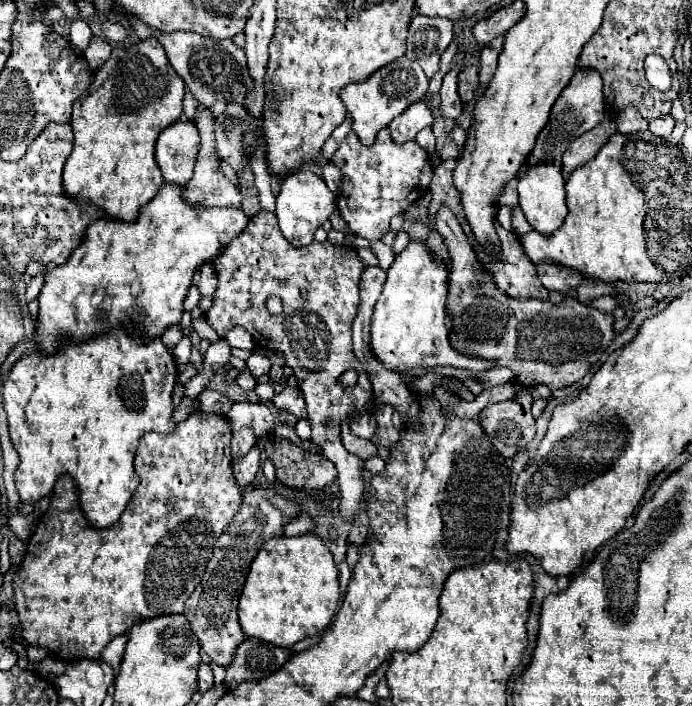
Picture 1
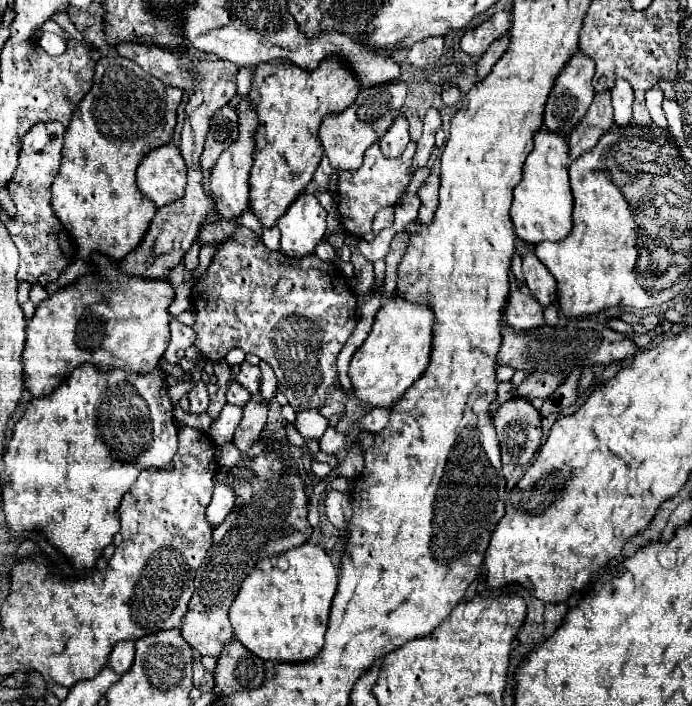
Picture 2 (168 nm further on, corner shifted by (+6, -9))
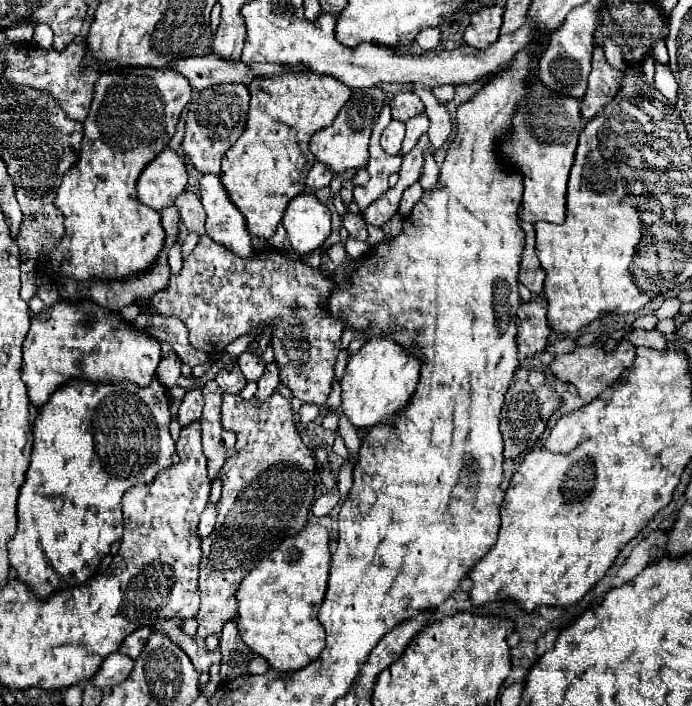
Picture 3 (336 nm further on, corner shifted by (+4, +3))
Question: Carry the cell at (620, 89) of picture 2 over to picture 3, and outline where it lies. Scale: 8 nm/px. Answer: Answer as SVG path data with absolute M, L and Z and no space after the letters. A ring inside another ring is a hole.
M604 38L602 40L602 48L604 48L604 54L606 54L606 60L612 68L618 68L618 70L626 70L626 62L622 58L622 52L620 52L620 46L612 40L612 38Z

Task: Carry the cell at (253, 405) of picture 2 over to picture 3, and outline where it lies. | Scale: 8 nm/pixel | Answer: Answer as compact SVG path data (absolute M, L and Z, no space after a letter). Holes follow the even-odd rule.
M272 362L272 364L266 366L262 378L258 380L258 392L256 392L256 398L258 398L258 400L266 400L276 388L278 388L278 364Z

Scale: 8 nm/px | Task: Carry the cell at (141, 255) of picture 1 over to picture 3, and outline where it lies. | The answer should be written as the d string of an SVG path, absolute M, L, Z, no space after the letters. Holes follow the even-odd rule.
M64 300L32 320L22 350L22 380L28 388L28 398L36 408L44 406L54 390L64 386L66 380L88 380L94 384L128 380L144 388L152 382L162 358L160 342L156 338L134 330L114 312L104 312L102 308L96 308L96 304L64 304Z

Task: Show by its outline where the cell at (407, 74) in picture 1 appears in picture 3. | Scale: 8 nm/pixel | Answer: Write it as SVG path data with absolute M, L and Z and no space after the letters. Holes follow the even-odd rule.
M362 88L354 90L350 100L342 106L332 126L316 132L310 140L310 152L316 156L318 162L326 164L332 174L342 174L346 170L360 170L368 164L368 140L372 132L372 120L380 114L384 106L384 94L380 88Z

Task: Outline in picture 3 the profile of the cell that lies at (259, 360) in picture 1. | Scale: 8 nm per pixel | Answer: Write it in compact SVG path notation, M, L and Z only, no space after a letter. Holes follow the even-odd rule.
M246 350L246 352L242 352L238 356L238 366L240 366L240 370L242 370L246 380L254 380L256 382L262 376L262 372L264 372L266 362L262 360L262 356L256 356L256 354Z

